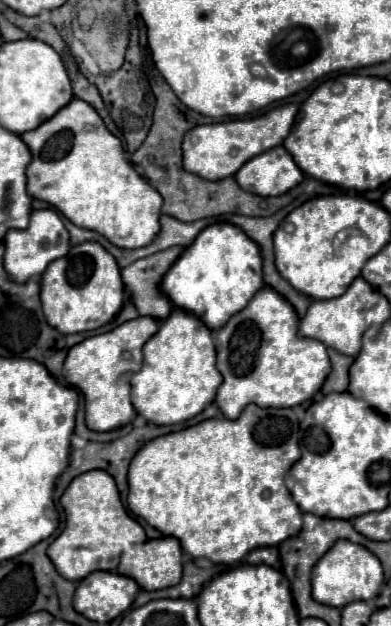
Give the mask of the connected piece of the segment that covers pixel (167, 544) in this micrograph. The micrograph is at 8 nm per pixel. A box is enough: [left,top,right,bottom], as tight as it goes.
[118,536,182,590]

